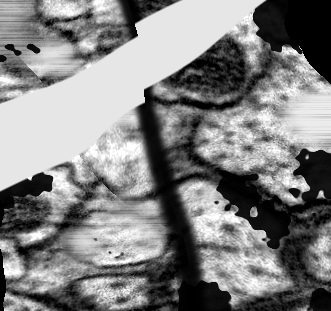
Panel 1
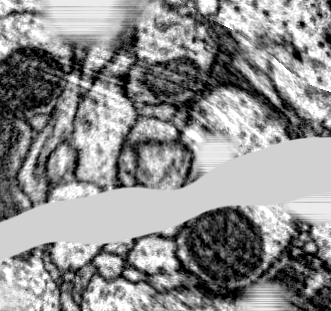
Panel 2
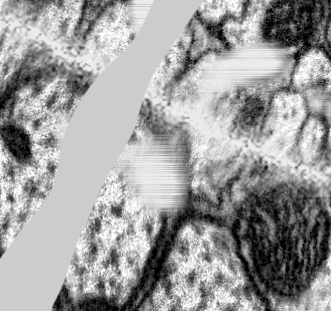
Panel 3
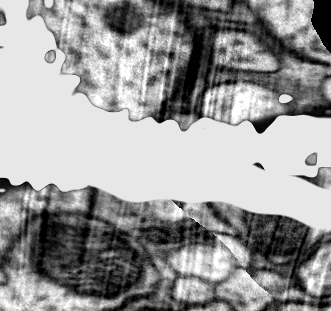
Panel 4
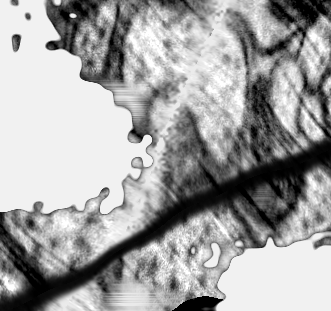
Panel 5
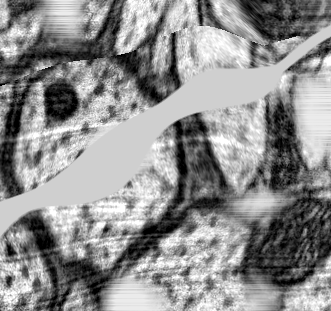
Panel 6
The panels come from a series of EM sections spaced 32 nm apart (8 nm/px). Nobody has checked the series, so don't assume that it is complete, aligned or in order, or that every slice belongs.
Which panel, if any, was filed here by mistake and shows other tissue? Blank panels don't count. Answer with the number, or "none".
2

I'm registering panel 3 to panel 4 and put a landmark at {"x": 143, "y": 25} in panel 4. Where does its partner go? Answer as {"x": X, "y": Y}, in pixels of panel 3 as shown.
{"x": 19, "y": 121}

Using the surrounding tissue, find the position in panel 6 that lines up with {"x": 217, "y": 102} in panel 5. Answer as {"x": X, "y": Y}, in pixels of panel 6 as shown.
{"x": 232, "y": 118}

